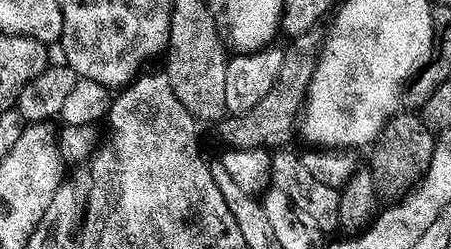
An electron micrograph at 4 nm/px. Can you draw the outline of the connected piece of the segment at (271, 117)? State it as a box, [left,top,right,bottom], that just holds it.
[226,54,313,151]

